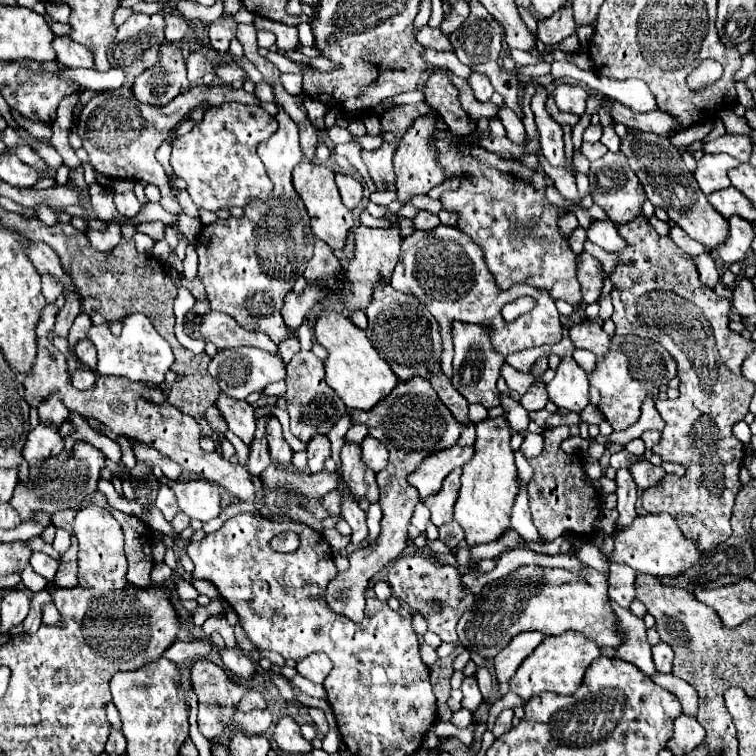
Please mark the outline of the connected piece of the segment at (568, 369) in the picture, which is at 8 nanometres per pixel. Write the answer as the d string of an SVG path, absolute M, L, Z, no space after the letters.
M572 357L560 361L554 379L546 385L548 399L562 409L580 413L588 403L588 375Z

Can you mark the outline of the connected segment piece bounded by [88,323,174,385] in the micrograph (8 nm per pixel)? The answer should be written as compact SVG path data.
M94 325L88 333L88 339L96 345L98 349L98 373L100 375L120 375L130 381L146 381L160 385L164 381L164 375L170 371L174 365L174 353L148 353L146 347L132 347L132 345L122 345L122 335L112 335L110 325Z

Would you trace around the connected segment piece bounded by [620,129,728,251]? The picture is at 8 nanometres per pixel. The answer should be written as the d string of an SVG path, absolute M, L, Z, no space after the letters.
M628 129L620 143L620 151L628 157L628 165L640 179L648 201L654 207L664 209L670 221L674 221L692 239L700 241L712 251L716 245L720 245L720 241L724 241L724 237L728 237L726 219L716 213L716 209L712 209L706 195L696 185L694 175L686 169L680 151L670 143L668 137L660 137L656 133L632 133L632 129Z

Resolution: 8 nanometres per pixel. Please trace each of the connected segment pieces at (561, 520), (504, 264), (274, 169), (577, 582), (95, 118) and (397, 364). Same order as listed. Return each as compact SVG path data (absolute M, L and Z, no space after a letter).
M566 425L544 429L542 437L544 437L542 453L528 461L530 467L534 469L534 475L528 483L532 523L536 525L544 541L554 541L556 537L566 533L592 537L596 533L596 519L600 517L600 493L582 481L584 479L582 461L560 449L560 443L570 437L570 429Z
M436 139L432 147L438 153L436 163L444 171L444 177L460 179L458 189L442 193L442 207L458 213L456 227L482 247L484 261L498 289L528 283L548 291L554 301L564 299L572 307L580 307L582 293L576 279L580 255L570 249L568 237L558 229L558 219L566 215L566 209L546 199L546 189L552 187L554 181L544 173L542 165L528 167L514 159L506 161L472 143L450 145L446 139Z
M282 109L278 111L276 119L280 123L278 131L268 141L258 145L258 157L266 165L266 173L274 183L274 191L266 201L250 201L244 207L244 215L238 219L228 217L228 219L218 219L212 225L204 225L196 246L198 277L206 287L206 297L210 299L212 309L228 313L244 329L266 333L274 343L282 341L284 337L292 337L292 333L288 333L288 329L284 329L284 323L280 321L280 305L282 299L292 291L296 275L302 273L304 263L312 259L312 249L314 249L314 237L308 225L308 213L298 193L292 187L292 169L304 159L298 143L298 129L296 123Z
M522 565L522 567L514 569L508 577L492 581L478 593L478 597L474 597L474 605L462 615L462 619L458 623L458 637L464 647L476 651L482 657L492 659L512 641L512 637L516 637L520 633L538 631L542 635L560 635L562 631L568 631L568 629L584 633L586 637L592 637L600 645L618 647L624 643L624 631L608 601L608 571L596 571L592 567L582 567L578 573L572 573L572 571L560 569L560 567Z
M194 87L188 93L180 93L176 101L168 105L154 107L144 105L132 97L130 89L112 89L90 99L78 123L78 135L84 141L84 149L88 151L90 163L96 171L114 179L134 179L158 185L166 195L170 193L170 179L164 173L162 165L156 161L156 149L170 137L170 133L178 127L182 119L190 115L192 109L204 103L204 87Z
M380 283L374 287L372 301L366 307L368 317L368 329L366 335L372 343L372 347L378 351L378 355L392 367L392 371L400 379L412 379L412 377L424 377L432 383L436 389L440 401L450 409L450 413L456 417L458 423L468 425L468 401L452 387L450 379L440 371L440 353L442 353L442 339L436 319L430 315L424 303L420 303L416 297L396 291L388 283Z

